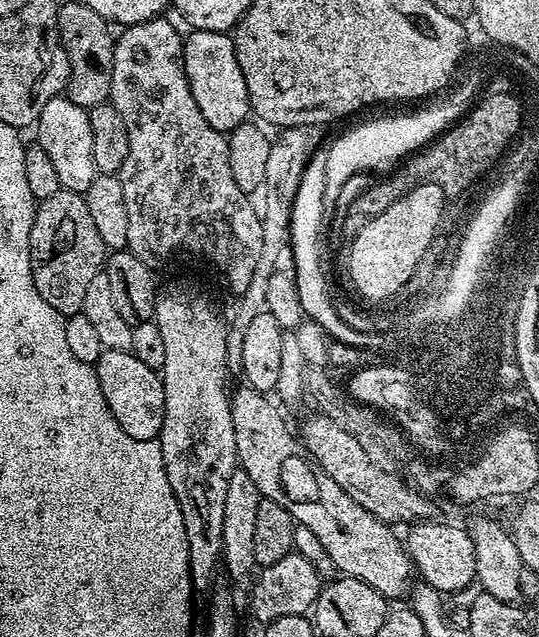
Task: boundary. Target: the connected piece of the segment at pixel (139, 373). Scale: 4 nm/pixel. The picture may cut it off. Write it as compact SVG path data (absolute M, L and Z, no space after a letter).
M103 349L93 366L100 379L100 391L104 391L108 411L112 411L116 423L120 423L132 439L155 440L162 432L166 402L159 370L140 363L140 359L136 359L128 349Z

